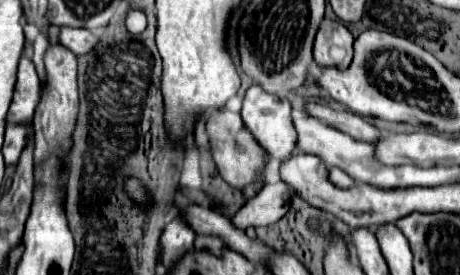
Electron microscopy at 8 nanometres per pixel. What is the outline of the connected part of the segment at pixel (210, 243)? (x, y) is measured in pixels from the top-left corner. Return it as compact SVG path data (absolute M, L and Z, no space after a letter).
M196 236L196 240L194 240L194 250L196 252L208 250L218 258L224 254L226 248L228 248L228 244L220 236Z

